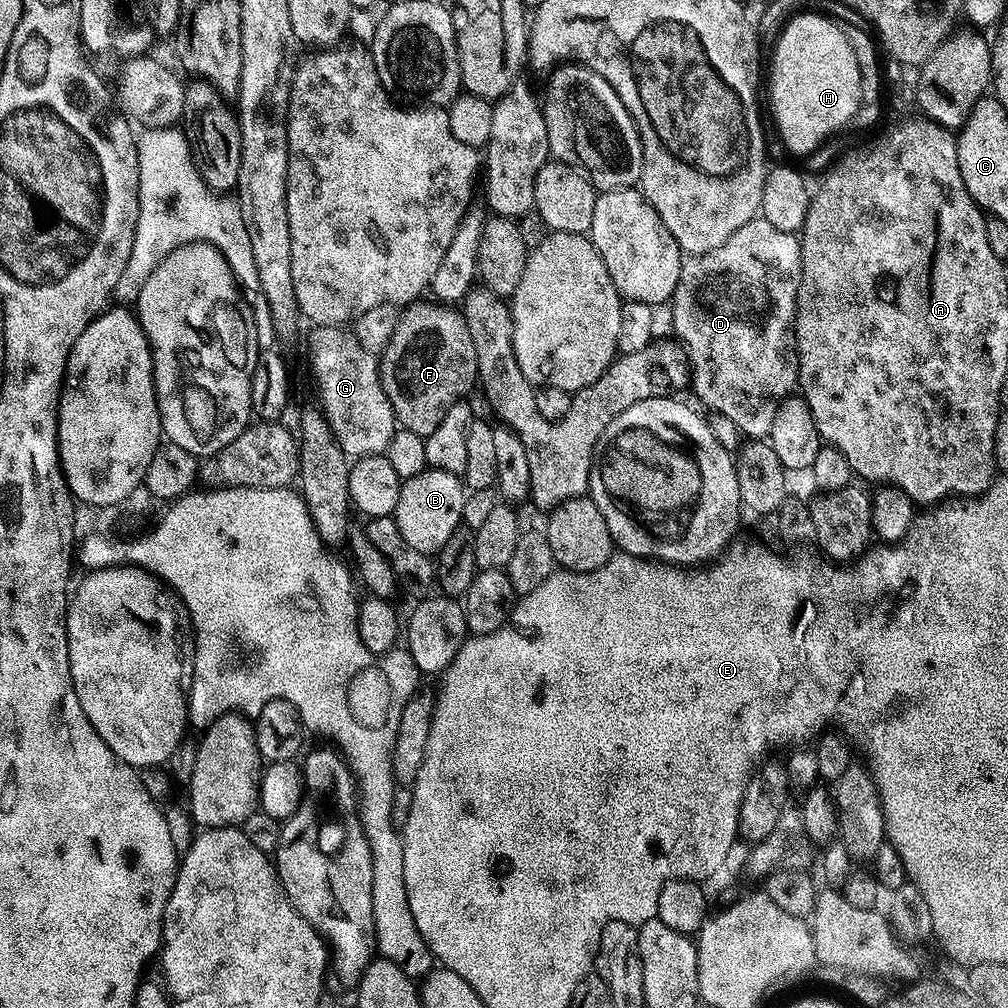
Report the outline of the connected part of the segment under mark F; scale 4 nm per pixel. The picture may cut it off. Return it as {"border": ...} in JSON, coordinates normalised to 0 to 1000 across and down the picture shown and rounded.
{"border":[[[410,300],[397,310],[397,318],[391,327],[391,335],[387,335],[387,343],[383,343],[381,352],[376,354],[375,360],[377,378],[383,387],[383,395],[387,395],[387,403],[393,412],[394,422],[402,429],[422,434],[431,431],[431,427],[435,427],[435,421],[442,415],[442,409],[451,401],[457,400],[467,385],[473,384],[474,374],[470,335],[466,335],[466,327],[459,313],[451,305],[439,300],[417,301]]]}

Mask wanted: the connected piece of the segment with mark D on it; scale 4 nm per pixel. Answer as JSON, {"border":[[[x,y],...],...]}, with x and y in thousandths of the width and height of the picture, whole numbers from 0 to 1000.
{"border":[[[756,216],[740,220],[740,224],[728,228],[728,232],[724,232],[724,236],[720,236],[720,240],[716,240],[716,244],[712,244],[712,248],[704,248],[695,254],[683,254],[675,263],[675,284],[669,288],[665,299],[665,307],[667,306],[668,327],[675,329],[680,325],[683,328],[680,333],[677,333],[677,340],[683,350],[683,356],[687,364],[685,369],[686,388],[690,388],[691,395],[707,410],[718,411],[721,415],[724,415],[739,434],[761,434],[775,395],[783,392],[791,384],[794,364],[792,363],[788,326],[790,323],[790,297],[792,296],[792,284],[795,276],[796,248],[794,247],[793,233],[788,230],[768,228],[764,224],[764,220],[760,220]]]}

